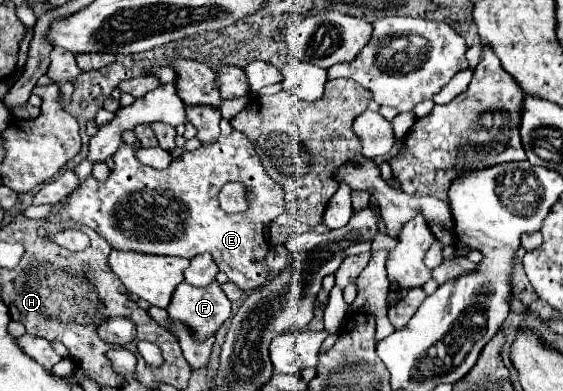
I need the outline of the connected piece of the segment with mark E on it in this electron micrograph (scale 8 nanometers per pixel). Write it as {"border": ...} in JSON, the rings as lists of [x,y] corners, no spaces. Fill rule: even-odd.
{"border":[[[222,119],[222,133],[216,143],[192,153],[182,153],[162,171],[140,163],[134,157],[134,147],[122,143],[108,179],[100,183],[92,175],[86,177],[86,181],[64,201],[60,211],[50,213],[46,221],[86,225],[114,249],[122,251],[176,255],[186,259],[210,253],[218,269],[224,271],[232,283],[250,291],[258,289],[268,279],[264,257],[270,245],[264,237],[264,227],[280,213],[284,213],[284,187],[264,171],[252,141],[244,133],[232,129],[230,121]],[[228,181],[240,181],[254,193],[248,211],[224,213],[220,209],[216,195]]]}

